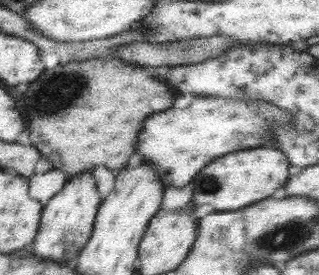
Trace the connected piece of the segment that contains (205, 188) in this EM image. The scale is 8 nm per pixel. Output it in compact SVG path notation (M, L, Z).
M271 146L263 148L253 148L253 150L243 150L243 152L233 152L225 154L211 164L203 166L195 178L193 178L193 198L191 204L193 208L199 206L211 206L213 210L239 210L245 208L257 200L271 198L273 192L285 186L289 174L287 174L287 156Z

